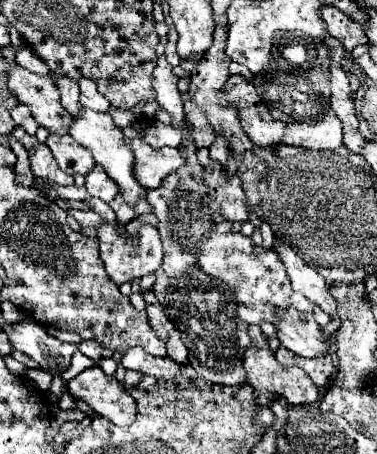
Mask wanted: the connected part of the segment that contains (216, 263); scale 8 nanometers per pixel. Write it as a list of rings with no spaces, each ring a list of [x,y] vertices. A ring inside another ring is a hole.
[[[191,156],[187,158],[187,164],[169,174],[159,188],[147,192],[147,202],[159,220],[157,230],[163,240],[163,264],[157,270],[153,292],[183,334],[183,342],[189,348],[189,366],[193,366],[201,378],[213,384],[241,386],[245,384],[243,352],[251,344],[247,328],[261,322],[275,322],[277,310],[297,308],[301,312],[309,312],[313,310],[313,304],[303,298],[303,294],[293,292],[277,254],[255,248],[251,238],[231,232],[231,224],[219,214],[219,206],[209,196],[209,190],[201,178],[203,166],[199,164],[197,156]]]

